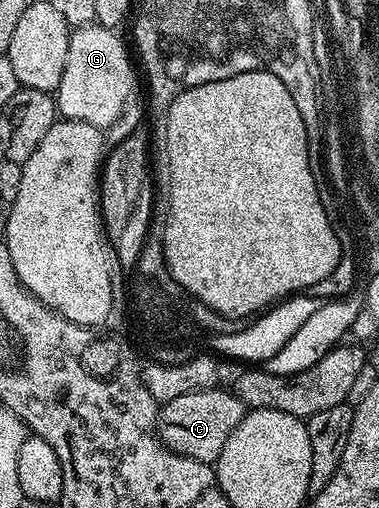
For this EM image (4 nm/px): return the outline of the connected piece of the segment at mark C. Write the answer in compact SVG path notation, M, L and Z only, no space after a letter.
M223 388L196 390L160 406L157 436L172 453L201 461L204 465L213 465L219 459L227 439L231 439L231 431L239 427L247 412L236 392L229 390L228 393Z

